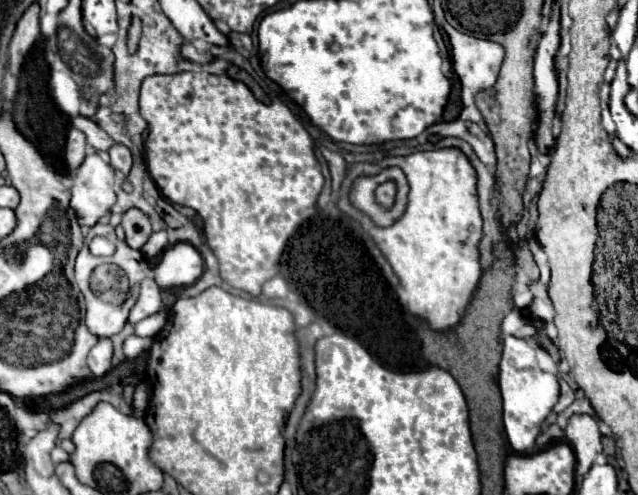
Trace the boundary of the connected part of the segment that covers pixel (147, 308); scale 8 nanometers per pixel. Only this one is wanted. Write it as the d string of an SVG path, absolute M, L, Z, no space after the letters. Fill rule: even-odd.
M146 278L142 280L142 286L140 286L140 296L138 296L138 302L136 306L130 310L130 316L128 316L128 322L130 324L136 324L156 312L162 310L162 296L160 296L160 288L156 286L156 282L152 278Z

